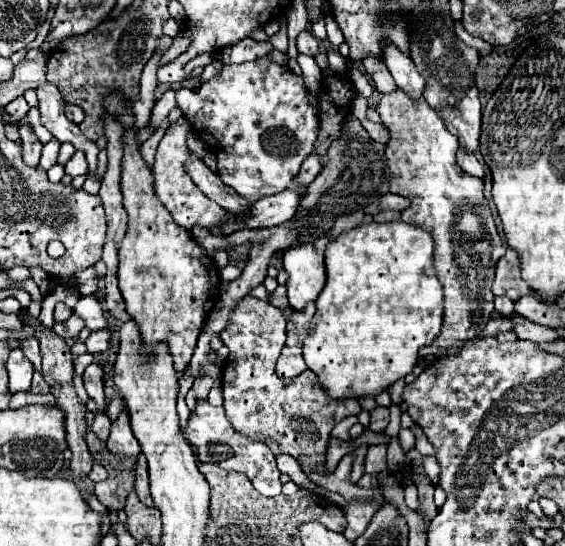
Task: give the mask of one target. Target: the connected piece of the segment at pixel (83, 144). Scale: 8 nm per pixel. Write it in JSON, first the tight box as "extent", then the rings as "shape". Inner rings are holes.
{"extent":[36,82,98,170],"shape":[[[44,82],[36,88],[38,94],[38,110],[42,116],[42,126],[52,132],[54,138],[60,142],[70,142],[76,150],[86,154],[88,170],[96,170],[96,158],[98,158],[98,146],[96,142],[88,140],[78,124],[68,122],[64,114],[64,98],[60,96],[60,90],[56,90],[56,84]]]}

